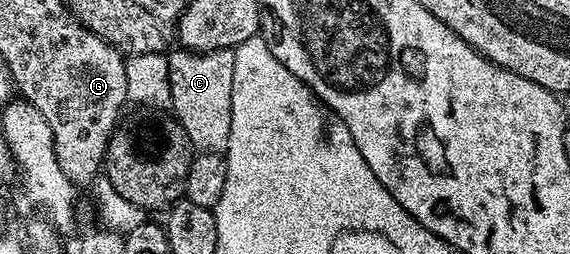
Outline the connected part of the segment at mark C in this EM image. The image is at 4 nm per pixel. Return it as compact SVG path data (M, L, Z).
M178 48L167 57L171 86L171 109L185 128L197 153L223 153L231 133L232 76L235 74L233 49L194 53Z

